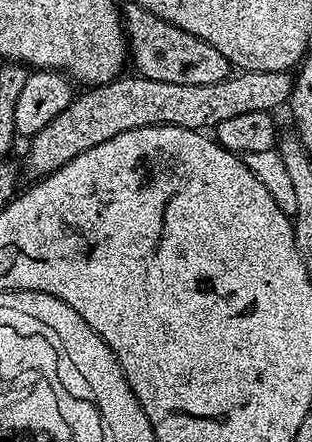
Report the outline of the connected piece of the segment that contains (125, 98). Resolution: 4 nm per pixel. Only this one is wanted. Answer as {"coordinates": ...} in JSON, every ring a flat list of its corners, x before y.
{"coordinates":[[239,70,224,81,216,81,216,85,172,85,172,81,152,81,137,73,126,73,110,83,87,86,83,95,75,94,64,113,56,113,44,129,29,136,30,144,20,167,25,178,27,175,30,181,37,181,68,165,84,149,92,149,92,145,100,145,100,141,108,141,128,129,172,125,205,132,240,113,274,113,277,107,289,104,293,84,290,71]]}

